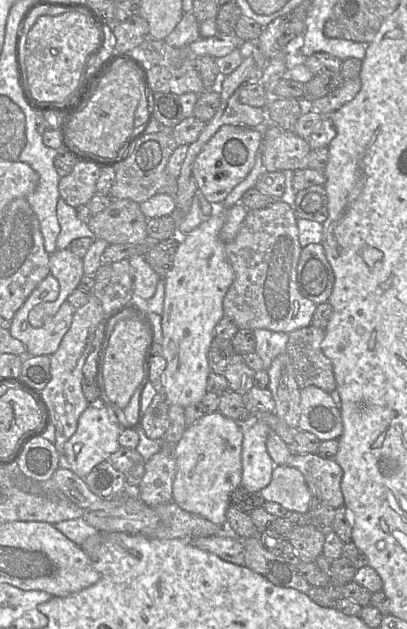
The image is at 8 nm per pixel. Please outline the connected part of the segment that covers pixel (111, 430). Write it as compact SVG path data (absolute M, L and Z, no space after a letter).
M89 404L79 417L75 433L64 445L69 469L84 479L96 465L118 450L120 433L119 424L110 420L106 408Z

